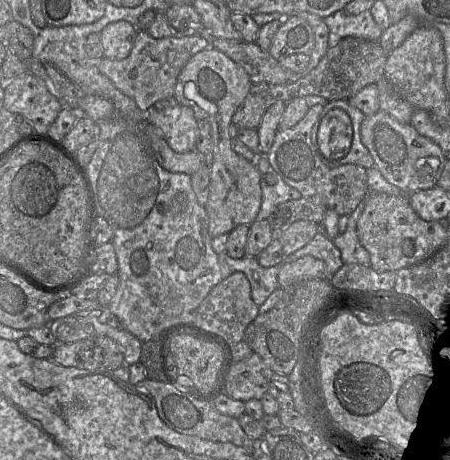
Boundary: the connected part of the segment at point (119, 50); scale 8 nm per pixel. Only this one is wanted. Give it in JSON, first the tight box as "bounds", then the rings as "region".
{"bounds":[100,21,137,60],"region":[[[127,21],[107,24],[100,32],[103,57],[111,60],[126,58],[133,47],[137,28]]]}

